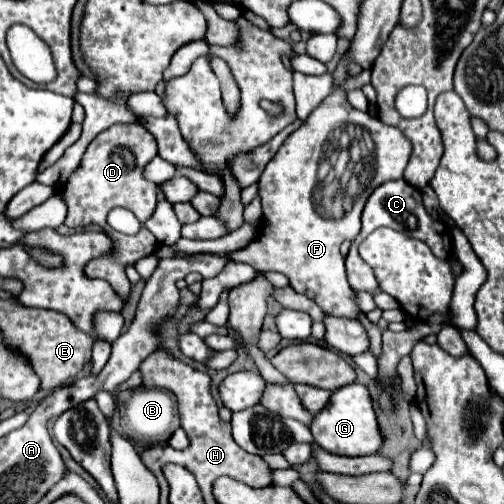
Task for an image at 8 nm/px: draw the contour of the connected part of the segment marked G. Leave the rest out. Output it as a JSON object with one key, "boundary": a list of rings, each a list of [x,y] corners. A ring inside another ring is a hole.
{"boundary":[[[352,382],[332,392],[332,402],[328,402],[326,410],[314,416],[310,432],[320,448],[340,456],[368,456],[376,454],[376,450],[382,446],[368,388],[358,382]]]}

